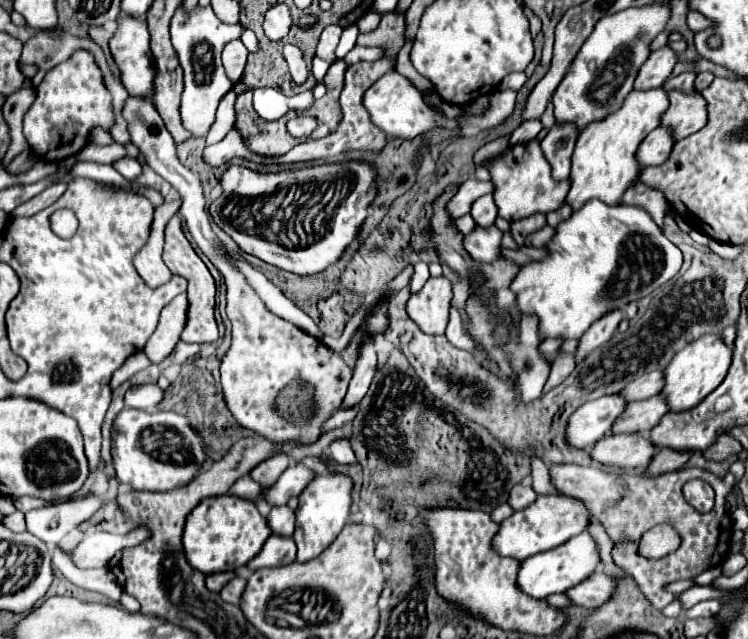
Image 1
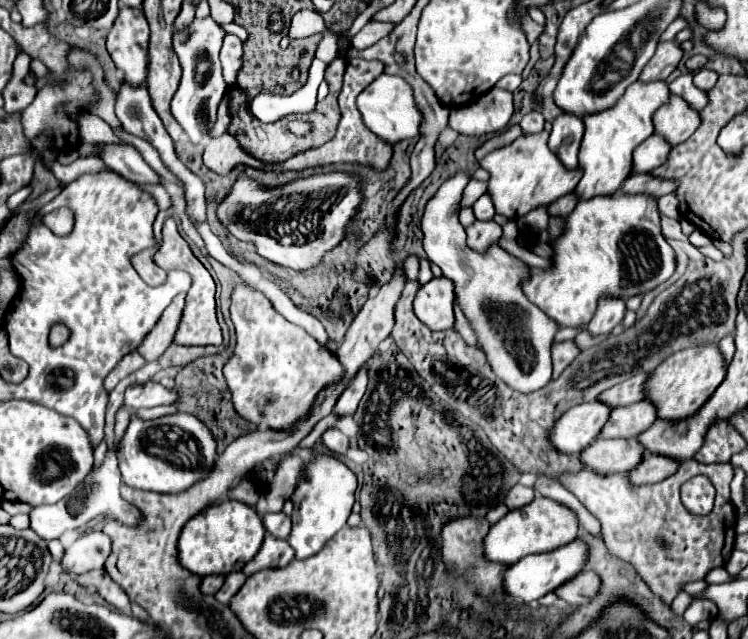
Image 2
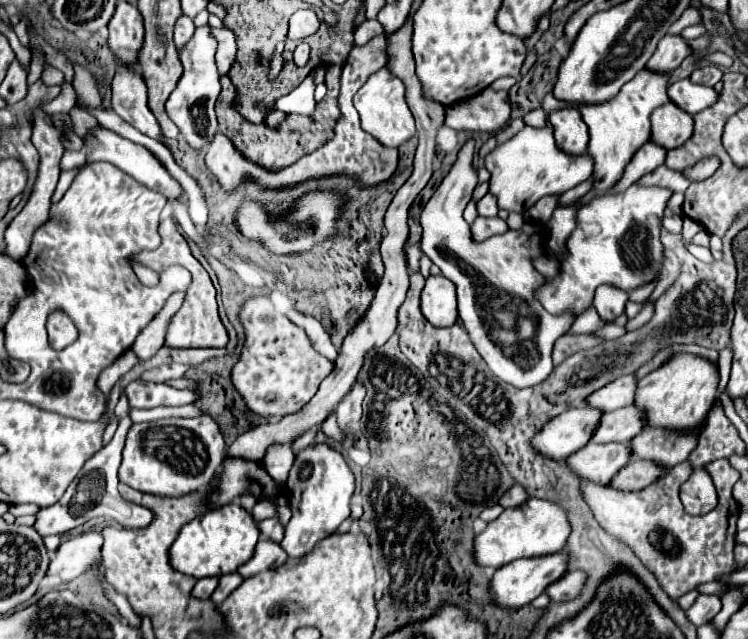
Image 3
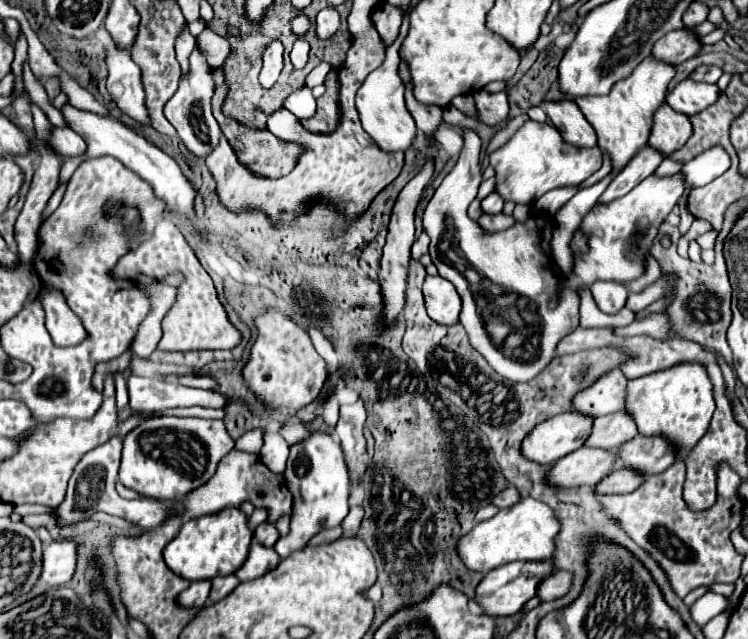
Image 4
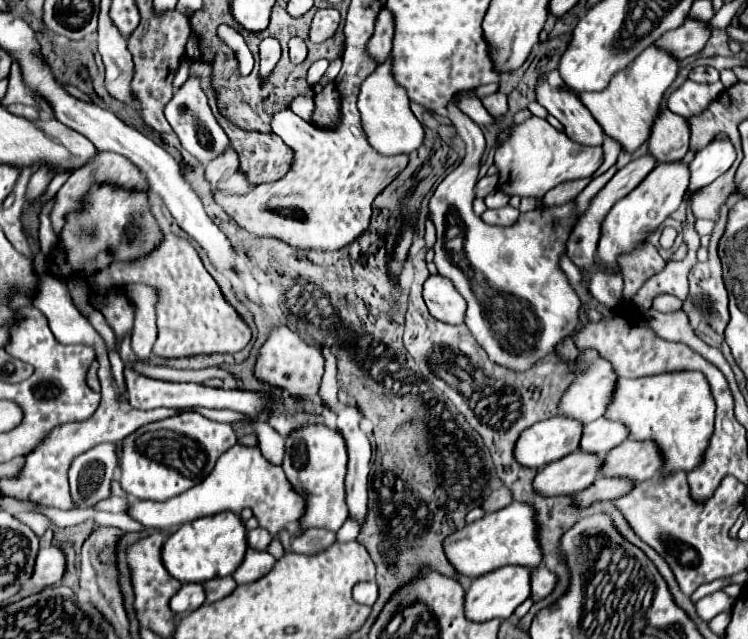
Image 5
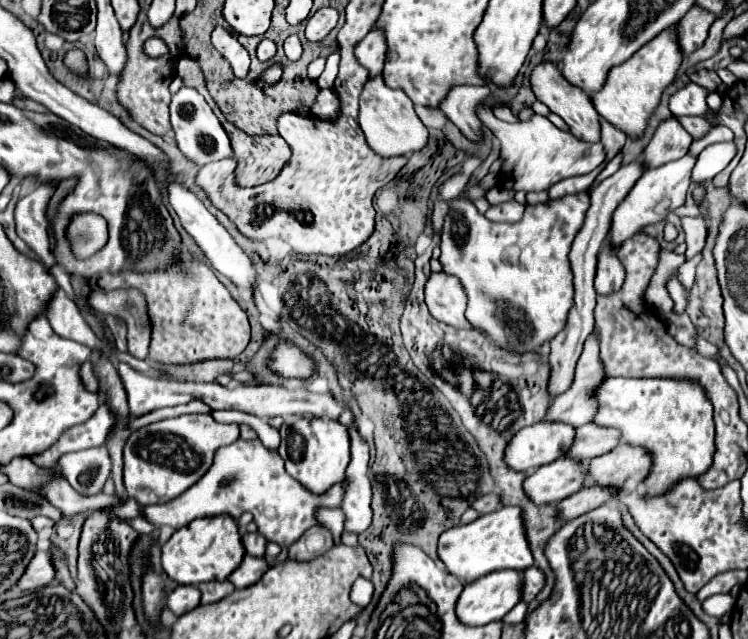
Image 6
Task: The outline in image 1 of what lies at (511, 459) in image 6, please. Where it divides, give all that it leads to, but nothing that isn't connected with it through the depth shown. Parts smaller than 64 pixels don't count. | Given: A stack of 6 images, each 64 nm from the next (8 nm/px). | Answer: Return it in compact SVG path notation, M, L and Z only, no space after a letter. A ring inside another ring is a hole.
M616 394L602 396L598 400L582 404L568 418L566 436L564 436L566 444L582 450L586 446L596 444L596 440L600 440L610 430L610 426L614 424L618 414L624 410L624 406L626 402Z

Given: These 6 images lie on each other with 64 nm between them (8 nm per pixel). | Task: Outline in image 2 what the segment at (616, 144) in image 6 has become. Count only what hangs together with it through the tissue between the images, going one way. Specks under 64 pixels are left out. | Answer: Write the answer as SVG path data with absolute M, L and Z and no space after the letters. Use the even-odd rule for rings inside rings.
M570 192L570 194L566 194L566 196L562 196L560 200L554 200L554 202L550 204L550 216L568 216L568 212L570 212L578 202L580 202L580 200L578 200L578 194Z

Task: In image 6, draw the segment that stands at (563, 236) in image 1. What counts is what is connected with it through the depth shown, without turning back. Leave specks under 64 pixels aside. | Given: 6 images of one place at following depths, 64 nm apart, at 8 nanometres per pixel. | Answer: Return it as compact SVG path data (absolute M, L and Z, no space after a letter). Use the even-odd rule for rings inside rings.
M686 154L680 160L668 162L666 166L654 168L644 172L638 182L634 184L634 188L630 190L630 194L624 198L624 202L616 208L614 218L612 218L612 230L610 230L610 240L614 246L620 246L628 236L634 236L636 232L640 232L646 224L654 224L660 222L668 216L668 212L676 210L678 206L684 204L688 186L690 186L690 172L696 164L696 156Z

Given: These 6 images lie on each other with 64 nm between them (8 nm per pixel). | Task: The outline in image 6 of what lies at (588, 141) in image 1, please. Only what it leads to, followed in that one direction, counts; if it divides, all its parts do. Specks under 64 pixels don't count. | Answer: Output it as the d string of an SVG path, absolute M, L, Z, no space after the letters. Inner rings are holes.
M678 24L668 26L664 32L660 32L660 36L656 36L648 44L644 44L636 52L636 56L632 56L630 60L626 60L620 66L614 66L608 74L604 88L600 92L590 94L592 102L596 104L598 114L604 116L614 126L618 126L620 130L624 130L628 136L642 134L650 114L654 112L654 108L660 102L662 92L676 78L676 72L684 58L684 54L680 52L680 44L676 44L676 28L678 28Z

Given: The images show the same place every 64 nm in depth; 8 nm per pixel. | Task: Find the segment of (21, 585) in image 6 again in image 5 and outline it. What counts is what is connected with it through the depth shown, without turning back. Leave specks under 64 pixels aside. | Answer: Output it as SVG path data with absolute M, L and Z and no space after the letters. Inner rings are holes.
M56 546L42 548L38 552L30 582L40 590L46 586L52 586L64 576L64 568L66 568L66 560L64 560L64 554L60 548L56 548Z

